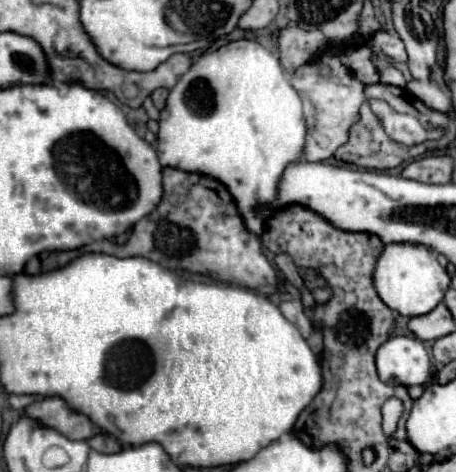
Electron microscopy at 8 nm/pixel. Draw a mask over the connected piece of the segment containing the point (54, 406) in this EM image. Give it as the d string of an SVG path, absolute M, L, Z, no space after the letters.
M45 397L35 401L25 409L25 415L43 421L47 427L61 431L69 439L89 439L95 433L89 417L73 411L61 397Z

